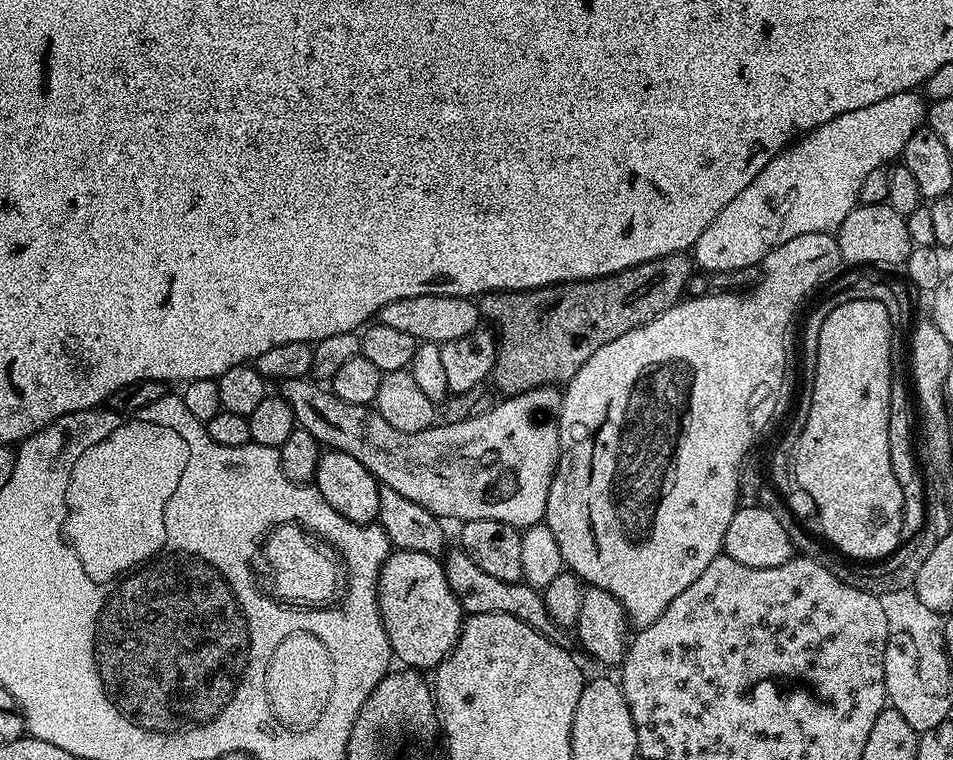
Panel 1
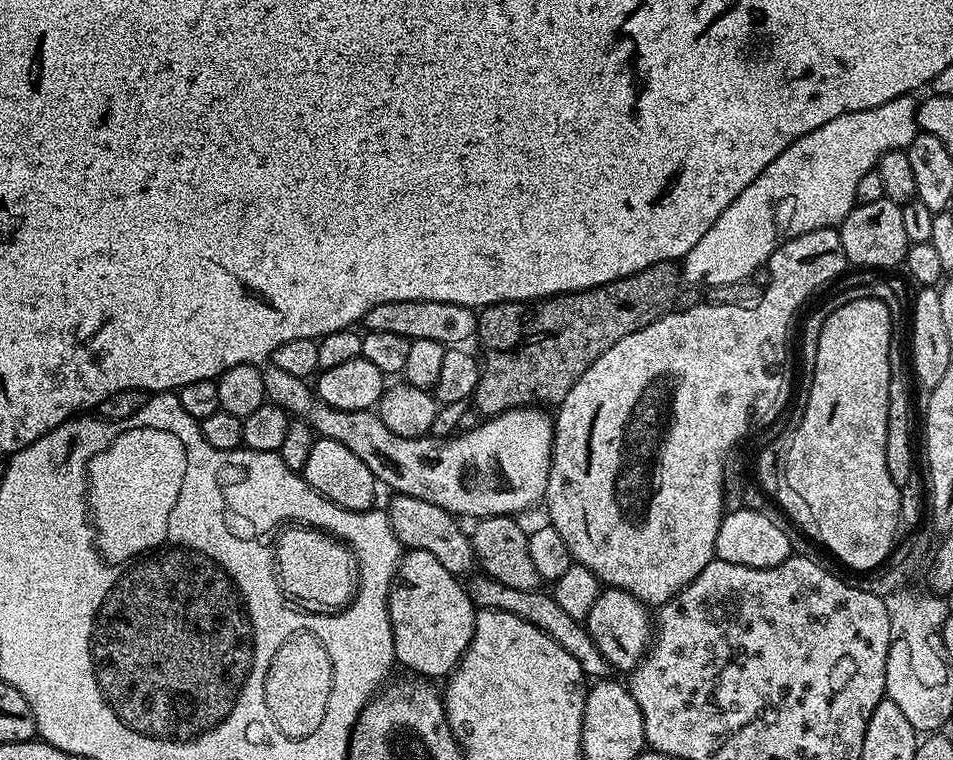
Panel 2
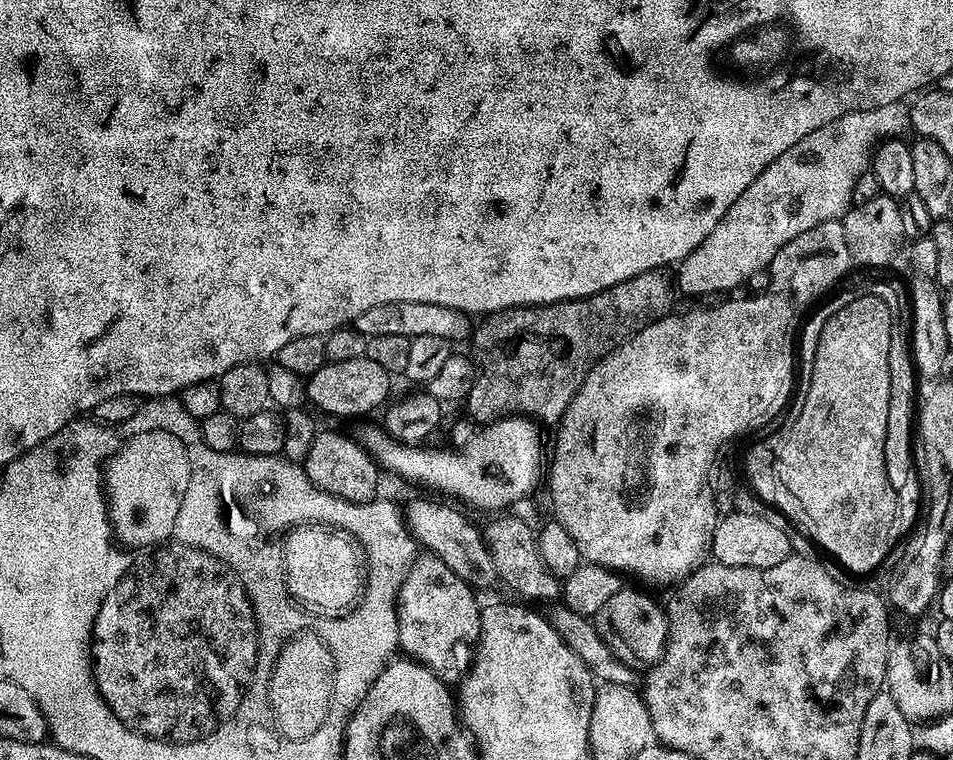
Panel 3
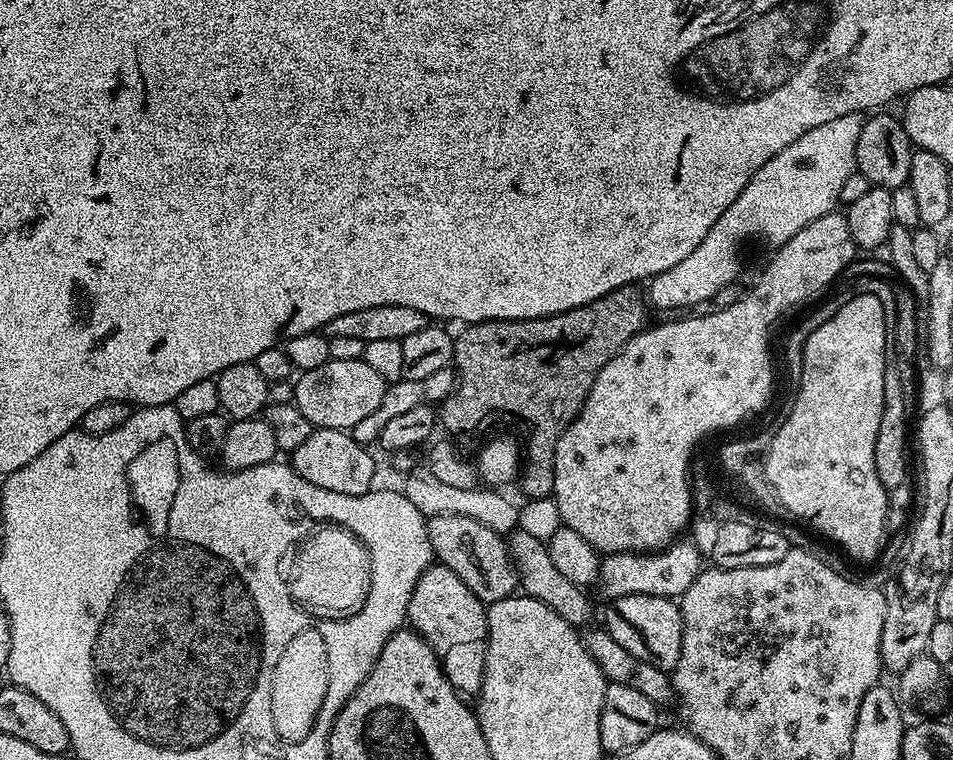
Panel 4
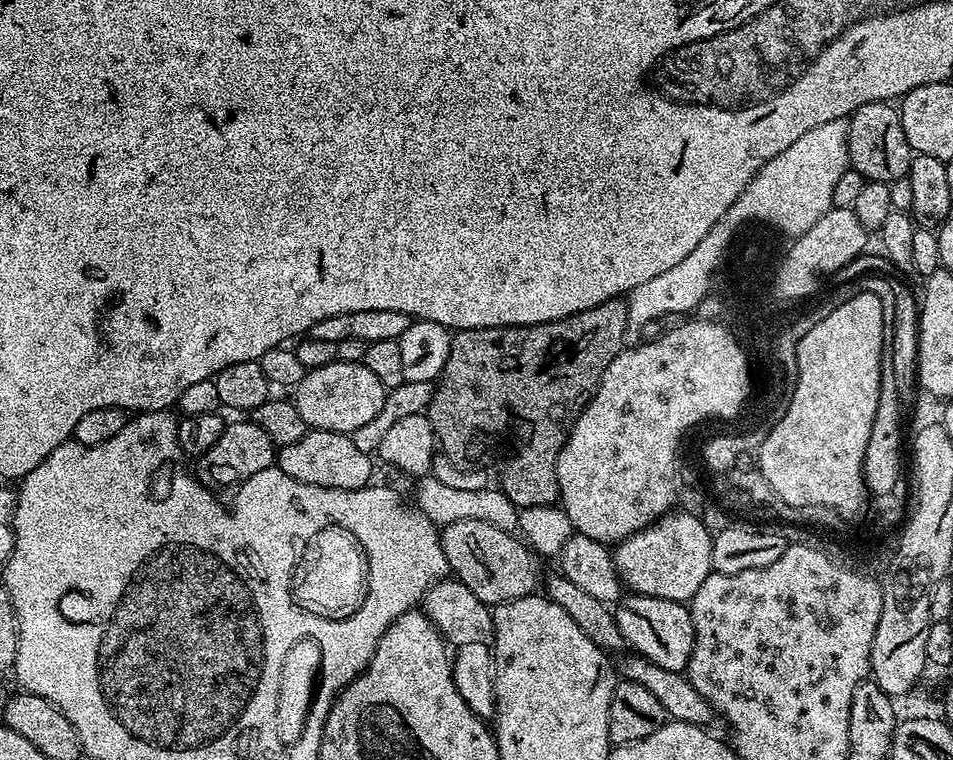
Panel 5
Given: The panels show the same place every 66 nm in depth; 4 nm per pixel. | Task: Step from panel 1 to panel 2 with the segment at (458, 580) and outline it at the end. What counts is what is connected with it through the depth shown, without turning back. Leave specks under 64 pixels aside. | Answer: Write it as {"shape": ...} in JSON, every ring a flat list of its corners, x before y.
{"shape":[[481,577,474,579,467,585,469,596,477,609,498,609,506,613,518,614,524,620,538,625,548,636,552,637,552,640,558,642,567,653,571,654,580,663,587,677,604,678,609,675,610,667,604,655,594,645,594,640,590,638,587,627,581,621,570,617,566,610,562,610,551,593,544,592,540,588,534,591,517,590,514,587,498,582,492,577]]}

